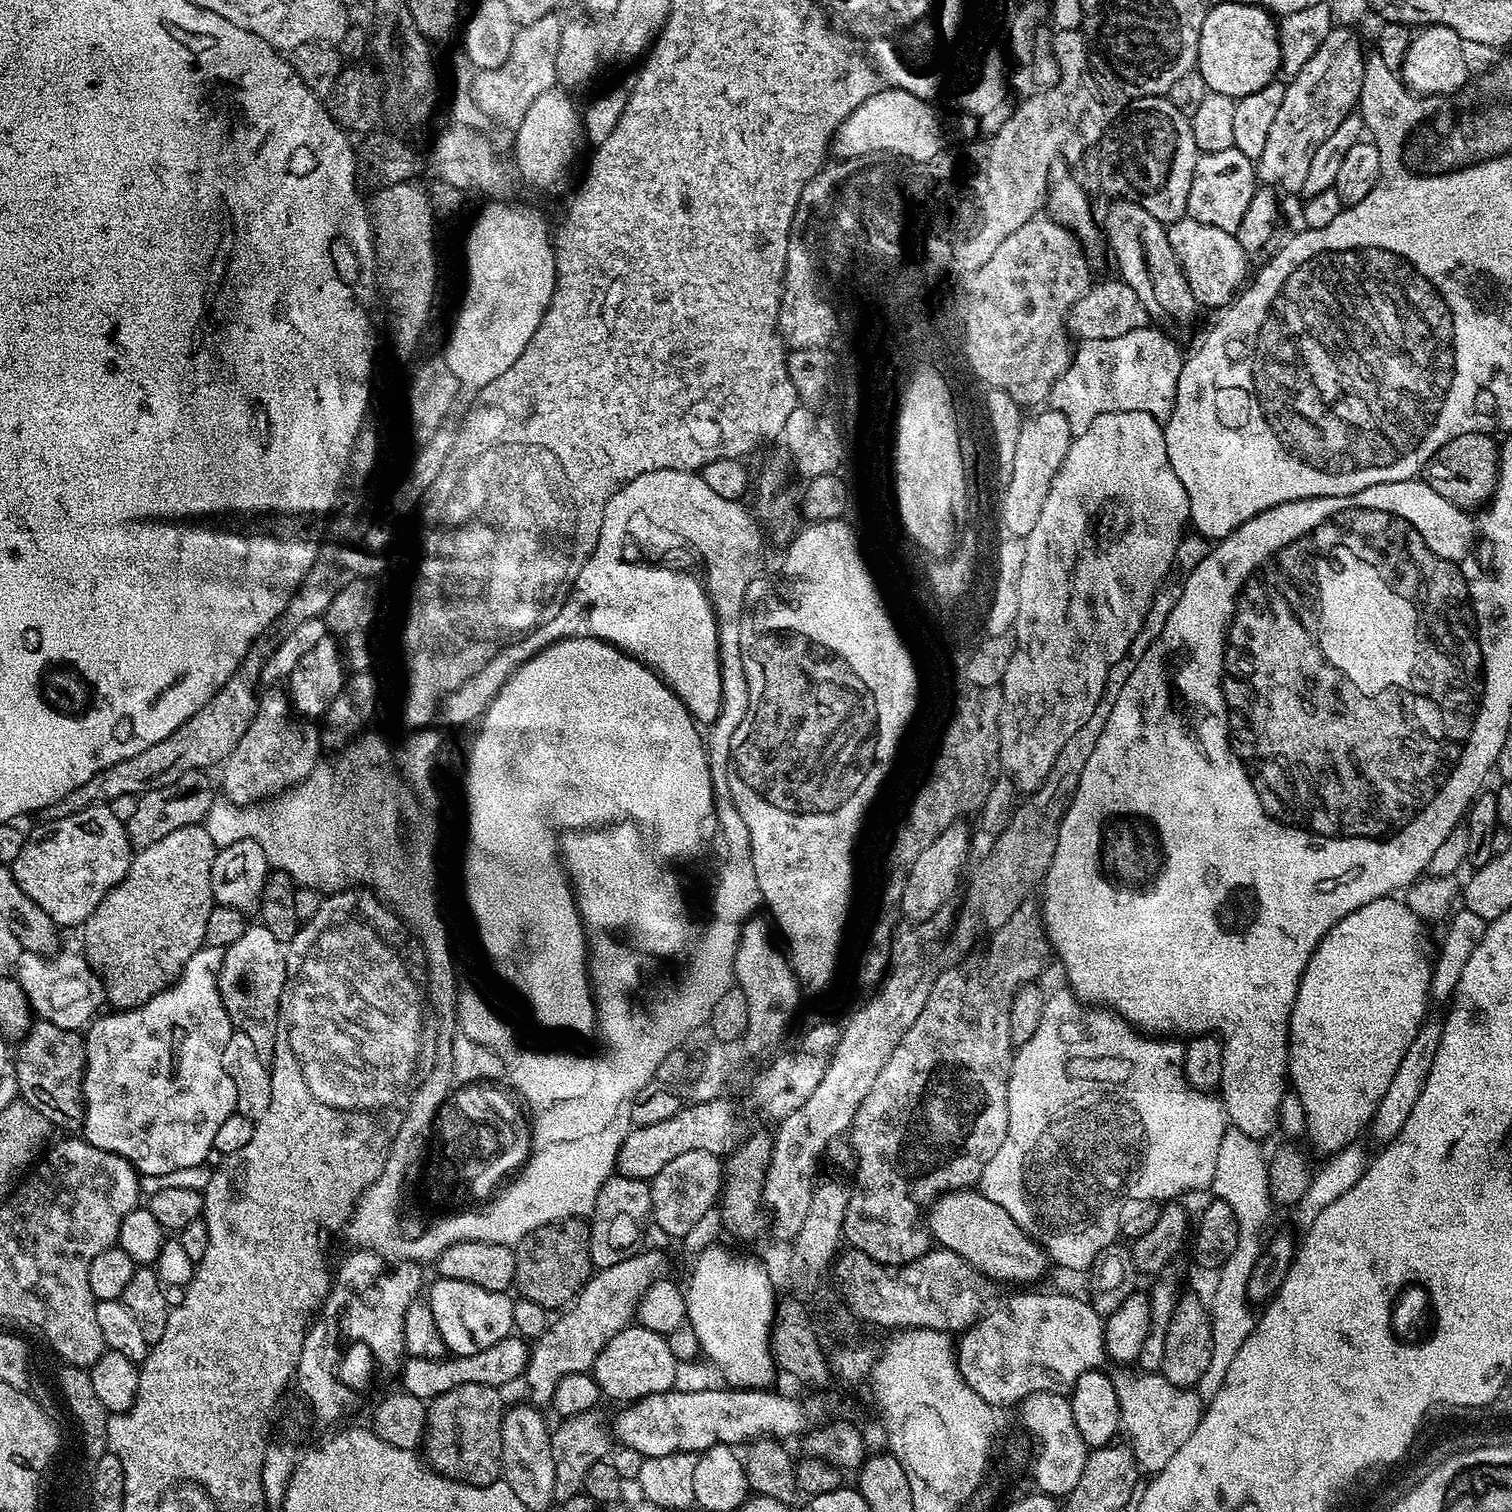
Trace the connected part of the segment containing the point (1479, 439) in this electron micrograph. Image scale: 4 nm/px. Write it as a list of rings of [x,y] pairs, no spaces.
[[[1471,432],[1470,434],[1458,434],[1458,438],[1450,438],[1446,446],[1442,446],[1424,465],[1422,479],[1429,484],[1446,502],[1465,510],[1480,510],[1491,501],[1498,486],[1500,477],[1500,444],[1487,432]]]

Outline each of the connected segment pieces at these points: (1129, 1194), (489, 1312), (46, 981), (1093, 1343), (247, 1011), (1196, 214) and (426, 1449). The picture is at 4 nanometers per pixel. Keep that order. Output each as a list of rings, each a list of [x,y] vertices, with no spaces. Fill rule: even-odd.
[[[1072,1000],[1050,1002],[1040,1013],[1036,1033],[1021,1048],[1019,1045],[1015,1049],[1008,1079],[1006,1138],[1002,1146],[998,1146],[998,1154],[990,1158],[986,1170],[981,1174],[978,1191],[990,1198],[990,1202],[998,1202],[998,1206],[1002,1206],[1002,1210],[1006,1210],[1006,1214],[1010,1214],[1010,1218],[1018,1222],[1020,1229],[1047,1252],[1049,1261],[1055,1267],[1057,1264],[1060,1268],[1083,1273],[1090,1269],[1100,1254],[1117,1243],[1124,1217],[1129,1211],[1128,1204],[1144,1206],[1149,1202],[1156,1202],[1152,1200],[1172,1202],[1180,1198],[1183,1192],[1196,1192],[1199,1188],[1211,1189],[1219,1146],[1222,1145],[1226,1129],[1226,1113],[1223,1103],[1215,1095],[1198,1092],[1189,1086],[1184,1073],[1185,1045],[1180,1040],[1160,1044],[1152,1044],[1152,1040],[1140,1040],[1140,1036],[1132,1036],[1132,1032],[1128,1032],[1128,1028],[1124,1028],[1120,1020],[1112,1020],[1112,1016],[1084,1016],[1084,1012],[1080,1012],[1080,1008],[1076,1008]]]
[[[436,1278],[433,1281],[429,1288],[427,1285],[426,1299],[434,1314],[434,1326],[442,1336],[445,1349],[453,1357],[478,1354],[513,1335],[513,1297],[508,1292],[482,1290],[482,1286],[474,1286],[472,1282],[443,1278]]]
[[[21,949],[12,976],[22,986],[33,1013],[62,1029],[83,1029],[97,1015],[100,1004],[104,1002],[103,995],[97,992],[96,980],[87,960],[79,953],[62,952],[53,957],[44,957]]]
[[[1020,1290],[1017,1296],[1012,1296],[1009,1300],[1001,1302],[997,1308],[989,1307],[980,1317],[972,1328],[968,1329],[959,1337],[957,1360],[959,1362],[959,1370],[967,1384],[976,1394],[981,1395],[982,1400],[993,1408],[999,1406],[1017,1405],[1032,1393],[1058,1393],[1060,1395],[1069,1395],[1074,1385],[1077,1384],[1078,1378],[1082,1374],[1097,1371],[1101,1369],[1107,1359],[1107,1352],[1104,1349],[1104,1320],[1093,1310],[1087,1299],[1079,1300],[1076,1296],[1063,1296],[1060,1292],[1032,1292],[1036,1290]]]
[[[259,922],[253,924],[253,928],[252,925],[245,927],[242,938],[238,938],[224,949],[222,966],[220,973],[216,975],[216,981],[220,987],[220,1000],[224,1004],[233,1029],[246,1034],[246,1038],[250,1038],[250,1043],[254,1045],[254,1050],[261,1062],[271,1065],[272,1051],[276,1041],[276,1015],[280,1009],[280,999],[286,982],[285,949],[282,947],[281,941],[276,940],[274,934],[270,934],[270,930],[266,930],[263,924]]]
[[[1234,146],[1230,149],[1220,150],[1218,153],[1205,152],[1201,155],[1200,161],[1194,166],[1194,182],[1190,184],[1190,198],[1188,199],[1188,216],[1198,222],[1206,222],[1210,226],[1218,226],[1222,230],[1232,232],[1240,225],[1242,218],[1245,217],[1246,210],[1250,207],[1250,200],[1254,198],[1257,187],[1258,168],[1254,163],[1253,157],[1242,154],[1242,150],[1238,150]],[[1228,156],[1234,156],[1234,158],[1236,158],[1236,164],[1240,164],[1240,160],[1244,160],[1242,164],[1244,164],[1244,168],[1246,168],[1246,170],[1244,170],[1244,182],[1246,182],[1246,184],[1244,184],[1244,190],[1240,192],[1240,196],[1238,196],[1238,176],[1240,176],[1238,170],[1236,170],[1236,174],[1232,174],[1232,180],[1234,180],[1234,176],[1236,176],[1236,184],[1230,184],[1230,182],[1228,182],[1230,176],[1224,176],[1224,174],[1228,174],[1228,172],[1234,172],[1234,170],[1228,170],[1230,166],[1222,166],[1222,164],[1228,164],[1228,162],[1224,162],[1224,160],[1228,160]]]
[[[464,1384],[454,1386],[441,1396],[434,1397],[428,1404],[428,1431],[422,1441],[422,1456],[429,1468],[457,1480],[460,1484],[486,1486],[502,1476],[502,1418],[506,1403],[500,1397],[500,1388],[488,1385]]]

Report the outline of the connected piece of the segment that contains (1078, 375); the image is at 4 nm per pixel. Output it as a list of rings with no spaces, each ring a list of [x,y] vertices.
[[[1149,326],[1118,338],[1086,340],[1079,347],[1046,392],[1047,403],[1065,416],[1072,434],[1086,430],[1088,423],[1103,412],[1138,410],[1161,422],[1171,416],[1185,357],[1166,333]]]

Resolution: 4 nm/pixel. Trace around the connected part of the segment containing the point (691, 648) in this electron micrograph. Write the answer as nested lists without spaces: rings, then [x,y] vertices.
[[[593,559],[580,570],[579,583],[574,588],[576,608],[561,610],[545,625],[545,629],[554,630],[555,639],[563,639],[581,631],[581,620],[584,623],[583,631],[587,635],[595,636],[597,640],[605,640],[608,644],[615,644],[620,651],[635,656],[637,660],[643,660],[675,692],[697,725],[711,726],[720,716],[722,702],[722,642],[718,638],[712,604],[697,577],[672,566],[651,563],[635,564],[632,560]]]

